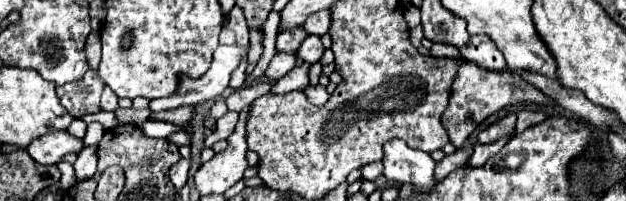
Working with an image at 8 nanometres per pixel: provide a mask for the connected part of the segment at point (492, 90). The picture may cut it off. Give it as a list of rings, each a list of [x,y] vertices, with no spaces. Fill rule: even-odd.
[[[465,62],[459,72],[457,78],[453,82],[453,94],[449,100],[449,106],[443,114],[443,122],[445,128],[449,130],[449,140],[451,144],[455,144],[457,148],[463,148],[465,140],[471,136],[471,132],[489,116],[497,114],[499,110],[511,106],[511,104],[519,104],[519,102],[527,102],[527,104],[543,104],[543,106],[555,106],[555,102],[541,94],[541,90],[537,90],[535,86],[531,86],[529,82],[525,82],[521,76],[511,74],[511,72],[493,72],[493,70],[485,70],[473,62]]]

